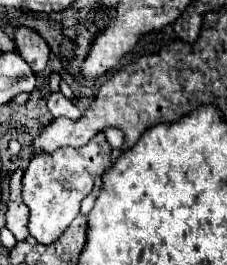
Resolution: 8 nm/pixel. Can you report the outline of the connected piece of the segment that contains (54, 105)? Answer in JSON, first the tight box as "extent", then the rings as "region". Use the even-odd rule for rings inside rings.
{"extent":[48,92,82,120],"region":[[[54,92],[50,98],[48,98],[48,110],[52,112],[52,116],[66,116],[66,118],[72,118],[72,120],[78,120],[82,114],[80,110],[76,108],[74,102],[70,102],[62,92]]]}

